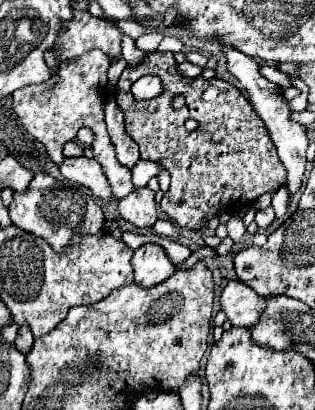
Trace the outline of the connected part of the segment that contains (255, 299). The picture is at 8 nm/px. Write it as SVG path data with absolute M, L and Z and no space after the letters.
M230 279L220 293L220 311L226 313L234 327L250 327L262 311L262 297L238 279Z

